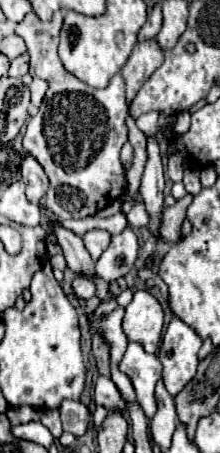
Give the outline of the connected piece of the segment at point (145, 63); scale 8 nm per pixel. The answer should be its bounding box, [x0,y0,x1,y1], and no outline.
[121,41,163,105]

